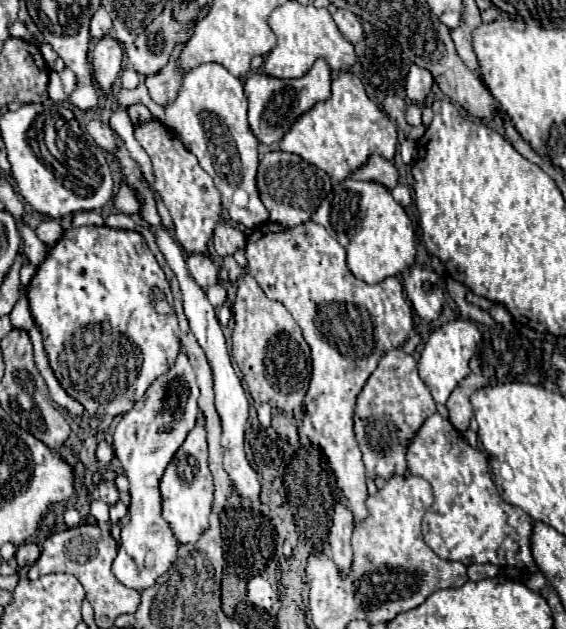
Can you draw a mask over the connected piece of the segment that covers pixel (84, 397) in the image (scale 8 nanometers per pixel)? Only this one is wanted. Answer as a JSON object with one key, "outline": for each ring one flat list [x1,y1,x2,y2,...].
{"outline":[[78,226,78,228,70,228,62,234,62,238,56,242,56,246,52,246,44,258,44,262,36,268,36,274,32,276,30,284,28,284,28,302,30,302,30,312,32,312,32,318,36,322,36,326,40,328,42,332,42,340,44,340,44,350,46,350,46,356,48,356,48,362,50,362,50,368,54,370,54,376,58,378,60,386,74,398,78,400,84,410,88,414,100,414,104,412,104,406,112,404,114,402,114,416,118,414,124,414,128,412,134,402,138,402,138,398,144,396,144,392,150,388,150,384,162,376,166,370,170,370,170,366,174,366,176,362,176,356,180,352,180,328,178,328,178,320,176,320,176,314,158,314,152,306,152,298,150,294,154,290,160,290,168,304,172,304,172,292,170,292,170,284,162,272,162,268,158,266,154,254,148,250,146,246,146,240,134,232,134,230,116,230,116,228,110,228,110,226]]}

